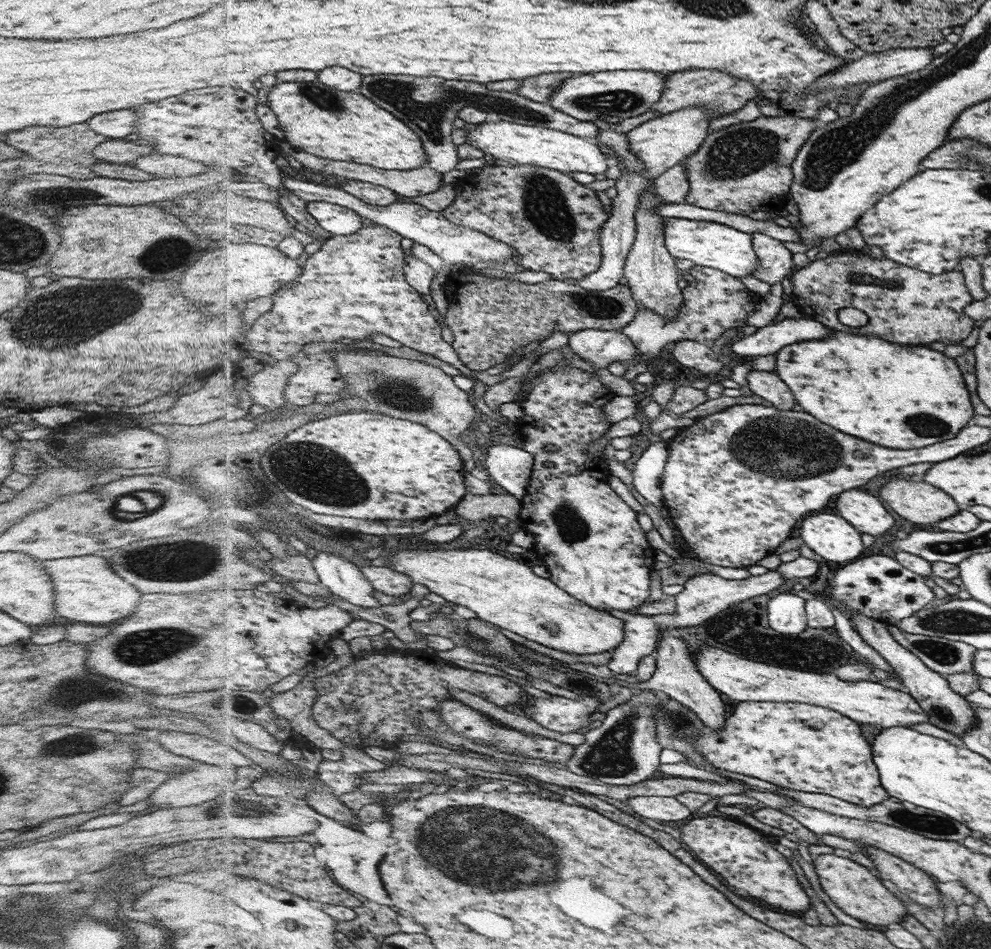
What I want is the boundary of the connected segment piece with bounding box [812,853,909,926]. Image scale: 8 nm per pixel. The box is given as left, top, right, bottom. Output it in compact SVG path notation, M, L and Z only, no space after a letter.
M821 854L813 857L815 864L812 864L818 874L818 879L820 880L820 885L826 893L830 900L841 908L846 914L860 920L865 924L871 924L873 926L888 926L888 924L901 924L902 920L906 916L909 916L908 910L905 907L905 904L902 902L899 894L892 894L882 882L880 878L876 878L868 867L860 866L856 862L852 862L849 858L840 857L833 854Z

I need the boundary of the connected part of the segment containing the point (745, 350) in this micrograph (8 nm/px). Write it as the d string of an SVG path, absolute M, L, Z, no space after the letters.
M806 317L786 319L757 328L753 334L740 334L730 344L732 350L740 356L768 356L780 352L782 347L804 340L828 338L834 334L828 325Z

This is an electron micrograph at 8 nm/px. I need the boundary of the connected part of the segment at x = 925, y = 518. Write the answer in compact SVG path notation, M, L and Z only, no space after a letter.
M897 473L887 476L887 481L880 488L882 499L886 500L888 506L898 513L900 517L906 519L914 525L929 527L934 523L941 523L959 514L962 509L960 505L940 488L932 484L926 484L924 481L912 481L910 477L902 477Z

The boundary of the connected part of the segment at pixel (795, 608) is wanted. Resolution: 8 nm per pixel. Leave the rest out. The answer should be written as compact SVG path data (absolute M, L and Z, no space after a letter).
M790 592L769 600L767 616L770 628L779 634L800 634L808 623L804 598Z

